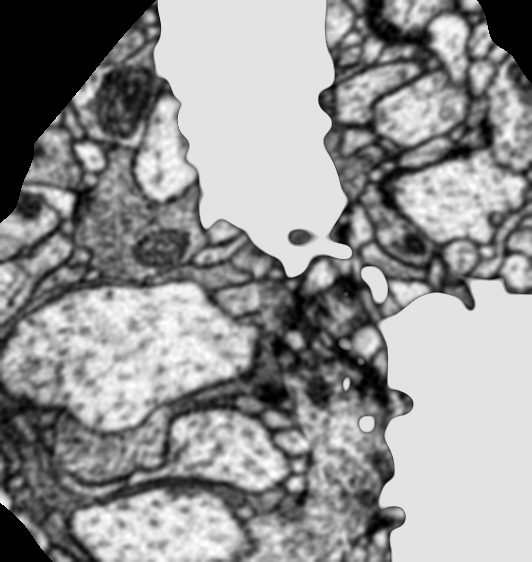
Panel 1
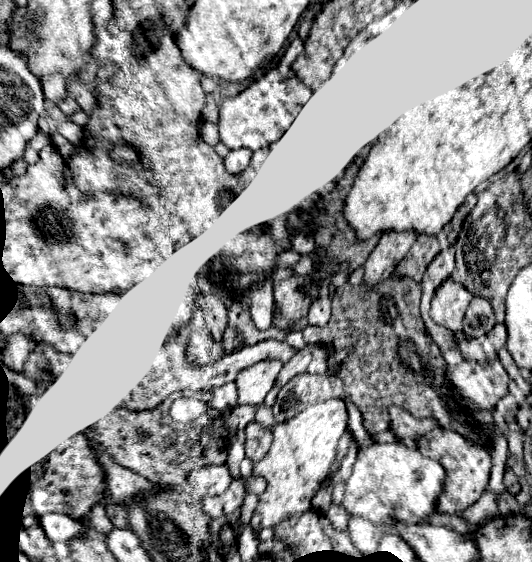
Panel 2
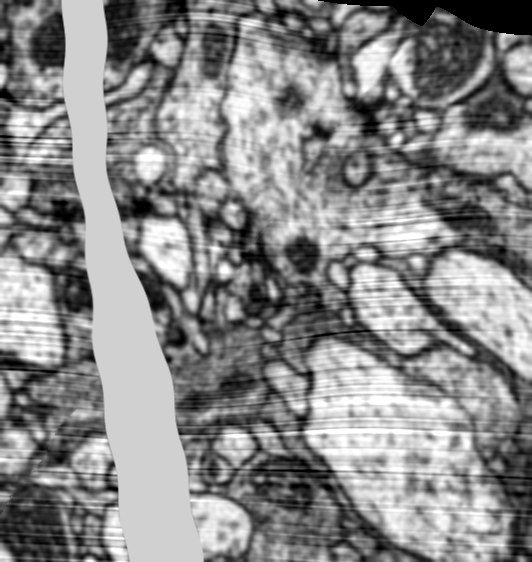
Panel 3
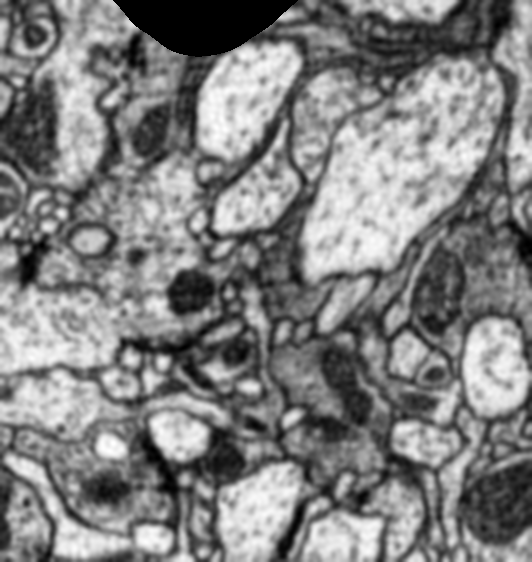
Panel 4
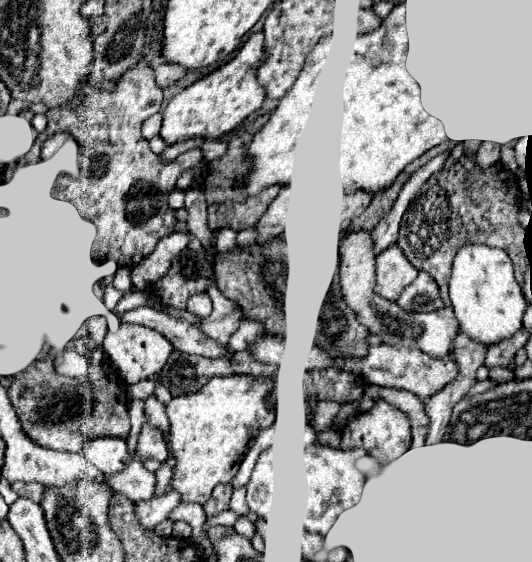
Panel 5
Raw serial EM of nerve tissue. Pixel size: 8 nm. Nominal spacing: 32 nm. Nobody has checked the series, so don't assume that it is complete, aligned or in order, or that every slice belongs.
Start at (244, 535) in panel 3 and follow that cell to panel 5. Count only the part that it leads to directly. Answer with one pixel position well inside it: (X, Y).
(489, 302)

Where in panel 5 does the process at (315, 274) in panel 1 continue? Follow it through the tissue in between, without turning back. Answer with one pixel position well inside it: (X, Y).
(200, 306)

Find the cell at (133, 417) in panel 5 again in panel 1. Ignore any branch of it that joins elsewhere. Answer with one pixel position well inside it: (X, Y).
(520, 240)

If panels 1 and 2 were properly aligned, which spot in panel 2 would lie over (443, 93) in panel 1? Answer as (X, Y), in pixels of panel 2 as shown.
(386, 503)

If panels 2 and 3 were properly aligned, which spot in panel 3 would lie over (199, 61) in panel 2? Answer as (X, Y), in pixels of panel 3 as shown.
(439, 258)

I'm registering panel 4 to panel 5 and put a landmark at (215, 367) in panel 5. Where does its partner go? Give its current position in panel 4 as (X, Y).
(264, 449)

